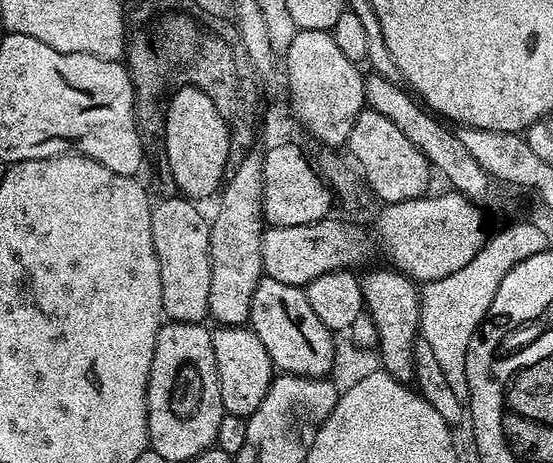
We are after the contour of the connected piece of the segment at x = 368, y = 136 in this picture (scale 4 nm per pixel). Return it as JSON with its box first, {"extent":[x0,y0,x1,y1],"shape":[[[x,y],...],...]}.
{"extent":[348,106,432,204],"shape":[[[369,106],[362,109],[356,118],[356,126],[352,126],[352,134],[348,141],[349,155],[353,163],[362,167],[370,188],[386,204],[395,204],[405,200],[415,200],[417,196],[427,195],[432,167],[424,154],[404,135],[400,126],[388,122],[384,114],[378,114]]]}

